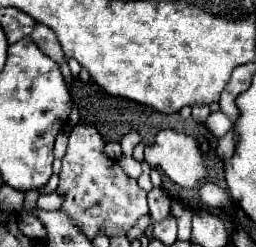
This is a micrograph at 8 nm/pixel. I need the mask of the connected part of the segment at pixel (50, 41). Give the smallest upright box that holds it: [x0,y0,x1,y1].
[32,24,68,64]

